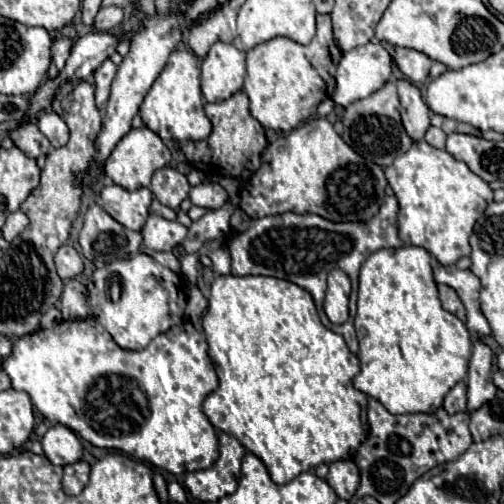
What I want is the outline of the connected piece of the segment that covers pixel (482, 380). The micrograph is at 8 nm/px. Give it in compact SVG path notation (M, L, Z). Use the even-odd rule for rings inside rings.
M475 341L467 377L467 409L479 409L483 403L491 401L495 393L497 387L493 385L493 351L485 343Z

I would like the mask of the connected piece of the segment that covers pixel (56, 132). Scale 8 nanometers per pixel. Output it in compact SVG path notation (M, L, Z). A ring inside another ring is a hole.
M43 113L37 121L41 133L49 139L51 147L53 149L59 149L59 147L65 147L67 145L67 139L69 139L69 129L65 125L65 121L57 115L57 113Z

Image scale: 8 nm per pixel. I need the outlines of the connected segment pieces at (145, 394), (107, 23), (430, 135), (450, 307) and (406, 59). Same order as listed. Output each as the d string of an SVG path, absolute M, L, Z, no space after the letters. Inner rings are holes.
M93 317L61 321L53 329L21 337L1 369L11 377L13 389L23 389L51 425L61 423L71 427L95 447L117 449L173 475L209 469L219 457L215 429L201 411L203 399L217 389L219 381L207 353L207 341L193 327L173 327L155 337L147 349L127 351L121 349Z
M103 7L103 9L99 9L99 13L93 21L93 27L95 27L95 31L105 33L105 31L111 31L113 27L117 27L121 21L123 21L123 9Z
M431 127L427 133L425 133L425 141L429 143L429 145L433 145L433 147L437 147L437 149L445 149L445 133L441 131L441 129L437 129L437 127Z
M439 285L439 299L441 299L443 307L445 307L449 313L453 313L455 317L459 317L463 323L467 321L467 319L465 319L465 307L463 307L461 299L457 297L457 293L455 293L449 285Z
M395 47L395 55L393 61L397 63L399 71L411 81L411 83L421 83L427 79L429 75L429 67L431 67L431 59L415 49L403 49L403 47Z

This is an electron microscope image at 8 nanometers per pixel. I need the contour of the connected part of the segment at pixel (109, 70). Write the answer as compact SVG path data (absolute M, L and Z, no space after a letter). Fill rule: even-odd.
M105 61L95 71L95 103L101 111L105 109L105 103L109 99L109 91L111 91L111 83L115 79L115 71L117 71L117 67L111 61Z

